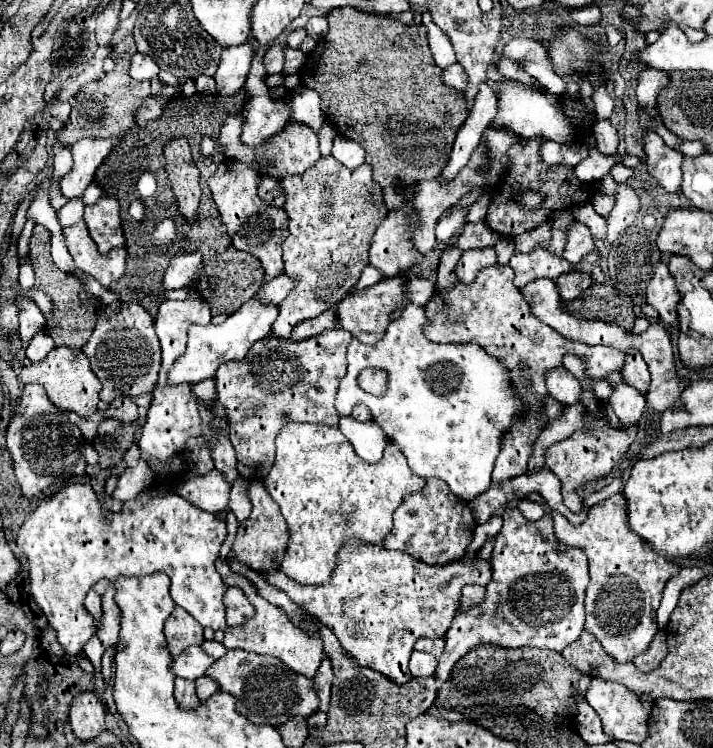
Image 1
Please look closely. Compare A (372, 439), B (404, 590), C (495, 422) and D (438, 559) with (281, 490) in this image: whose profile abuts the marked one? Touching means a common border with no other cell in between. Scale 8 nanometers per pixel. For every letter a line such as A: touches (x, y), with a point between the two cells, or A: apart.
A: touches (354, 449)
B: touches (335, 562)
C: touches (406, 459)
D: touches (399, 506)

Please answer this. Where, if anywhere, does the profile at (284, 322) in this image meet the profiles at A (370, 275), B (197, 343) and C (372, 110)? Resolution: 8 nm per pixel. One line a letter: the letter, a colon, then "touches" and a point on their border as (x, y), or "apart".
A: touches (358, 279)
B: touches (275, 319)
C: touches (372, 175)

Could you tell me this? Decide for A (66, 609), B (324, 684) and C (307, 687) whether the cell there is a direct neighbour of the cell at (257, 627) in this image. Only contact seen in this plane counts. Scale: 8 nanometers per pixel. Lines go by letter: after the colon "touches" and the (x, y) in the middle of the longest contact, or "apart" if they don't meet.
A: touches (218, 573)
B: touches (318, 667)
C: touches (275, 657)

